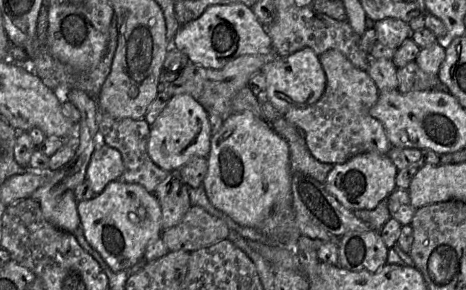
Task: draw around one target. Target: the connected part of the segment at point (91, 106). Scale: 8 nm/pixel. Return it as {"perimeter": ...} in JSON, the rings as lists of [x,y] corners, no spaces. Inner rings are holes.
{"perimeter":[[[70,88],[66,93],[61,93],[64,100],[70,101],[80,112],[80,119],[76,124],[76,135],[78,137],[78,147],[71,160],[56,171],[32,170],[25,167],[27,172],[39,175],[47,175],[48,180],[45,184],[36,189],[31,197],[40,204],[44,217],[54,226],[74,234],[74,231],[81,225],[78,213],[74,190],[77,185],[86,179],[87,168],[95,150],[95,135],[98,132],[97,125],[97,101],[96,98],[77,88]]]}

